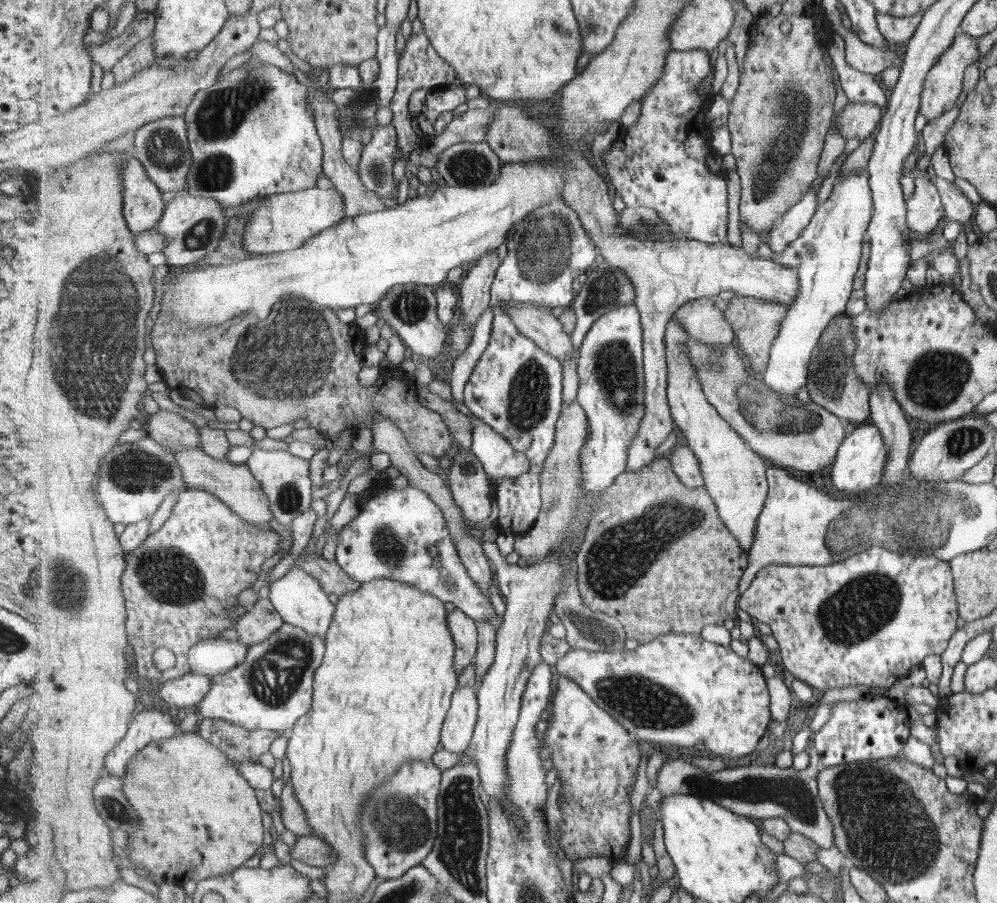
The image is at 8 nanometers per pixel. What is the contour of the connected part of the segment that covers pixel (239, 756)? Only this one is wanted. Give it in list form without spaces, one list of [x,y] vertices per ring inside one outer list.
[[[264,729],[237,730],[233,734],[233,744],[225,748],[225,754],[237,762],[259,762],[259,756],[269,752],[269,745],[279,732],[267,733]]]

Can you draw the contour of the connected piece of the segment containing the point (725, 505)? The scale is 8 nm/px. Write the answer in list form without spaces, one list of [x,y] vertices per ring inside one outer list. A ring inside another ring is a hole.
[[[674,316],[665,335],[669,370],[668,402],[677,427],[701,463],[705,486],[712,500],[718,505],[719,516],[723,518],[727,528],[735,534],[743,550],[747,550],[749,554],[755,540],[759,516],[769,496],[770,481],[767,478],[769,467],[765,464],[765,458],[750,447],[707,399],[697,367],[695,363],[691,363],[687,351],[687,342],[692,339],[683,323]]]

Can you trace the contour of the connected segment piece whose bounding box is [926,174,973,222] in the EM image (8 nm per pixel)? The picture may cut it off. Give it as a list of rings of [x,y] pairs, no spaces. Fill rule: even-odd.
[[[926,174],[926,177],[936,187],[937,193],[939,193],[947,220],[967,222],[971,218],[971,214],[973,214],[973,208],[970,207],[970,202],[965,195],[953,183],[942,180],[937,176],[930,178],[928,174]]]

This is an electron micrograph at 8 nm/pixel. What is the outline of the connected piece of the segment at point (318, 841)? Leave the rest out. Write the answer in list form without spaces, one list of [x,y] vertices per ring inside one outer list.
[[[317,836],[297,837],[295,846],[290,848],[290,856],[319,869],[331,867],[337,862],[333,847]]]

